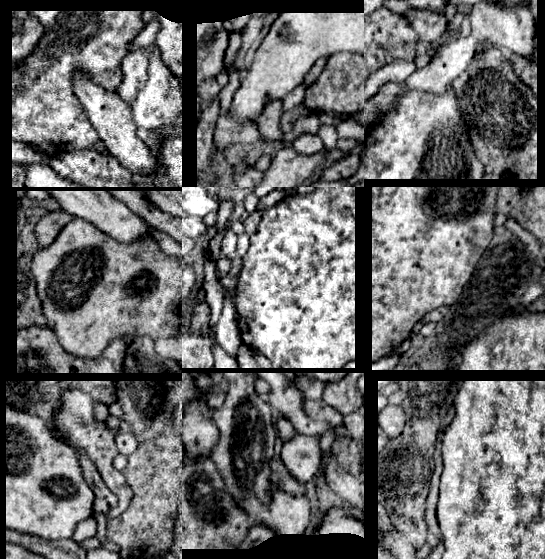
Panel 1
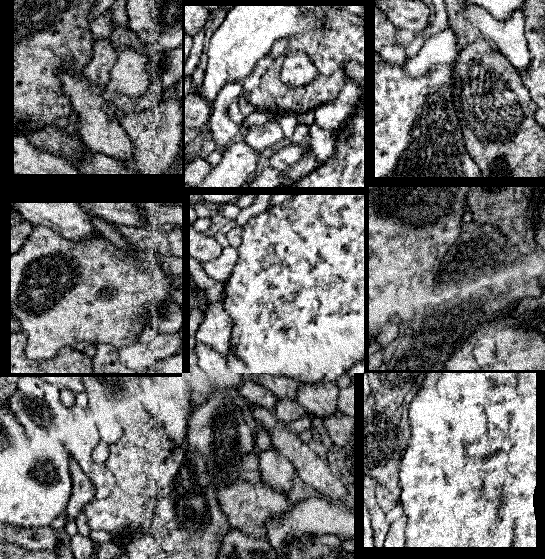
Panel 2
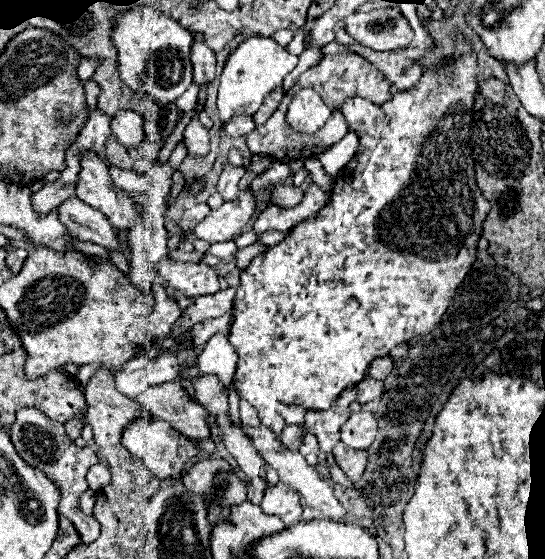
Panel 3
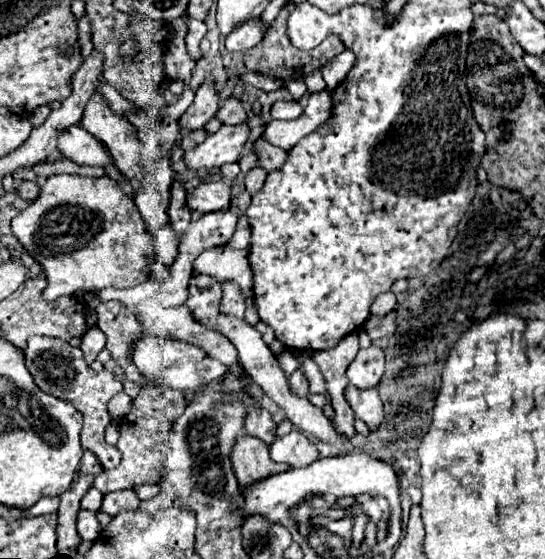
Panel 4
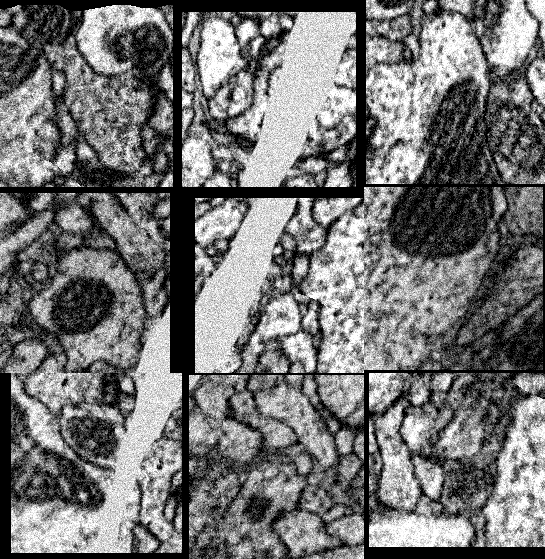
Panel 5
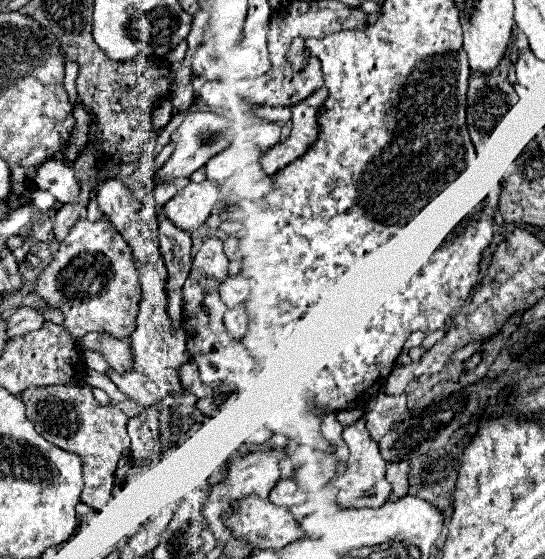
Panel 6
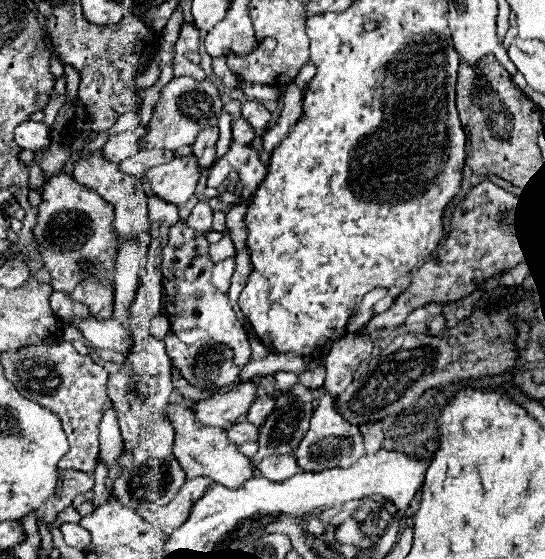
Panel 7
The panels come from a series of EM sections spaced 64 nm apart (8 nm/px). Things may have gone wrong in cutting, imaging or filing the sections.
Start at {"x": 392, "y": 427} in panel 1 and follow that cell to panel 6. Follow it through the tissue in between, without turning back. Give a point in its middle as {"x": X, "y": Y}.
{"x": 381, "y": 411}

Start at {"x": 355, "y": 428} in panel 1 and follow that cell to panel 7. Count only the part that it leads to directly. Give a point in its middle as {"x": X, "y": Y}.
{"x": 372, "y": 433}

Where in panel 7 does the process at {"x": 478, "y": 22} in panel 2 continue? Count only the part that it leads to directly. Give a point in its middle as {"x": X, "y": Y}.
{"x": 537, "y": 62}

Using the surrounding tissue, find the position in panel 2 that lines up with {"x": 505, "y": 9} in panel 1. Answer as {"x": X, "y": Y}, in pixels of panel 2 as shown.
{"x": 490, "y": 2}

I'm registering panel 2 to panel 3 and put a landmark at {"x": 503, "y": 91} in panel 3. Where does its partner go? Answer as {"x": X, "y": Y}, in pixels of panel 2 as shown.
{"x": 493, "y": 56}

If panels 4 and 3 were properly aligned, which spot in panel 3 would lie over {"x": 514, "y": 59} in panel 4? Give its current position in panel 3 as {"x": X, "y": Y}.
{"x": 523, "y": 129}

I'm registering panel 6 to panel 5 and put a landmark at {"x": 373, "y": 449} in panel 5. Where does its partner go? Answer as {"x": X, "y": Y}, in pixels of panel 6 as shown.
{"x": 340, "y": 443}

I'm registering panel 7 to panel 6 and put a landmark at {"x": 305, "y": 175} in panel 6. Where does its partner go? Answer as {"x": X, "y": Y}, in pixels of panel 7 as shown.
{"x": 296, "y": 157}

